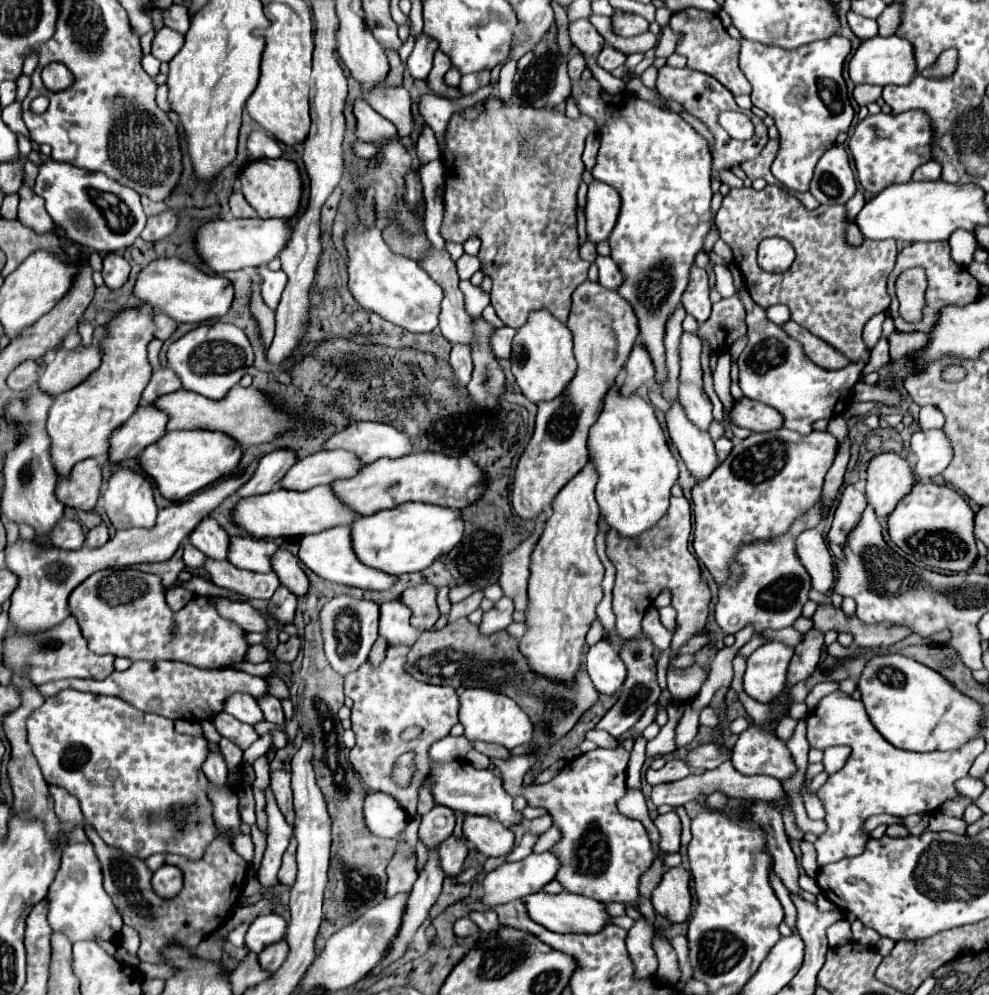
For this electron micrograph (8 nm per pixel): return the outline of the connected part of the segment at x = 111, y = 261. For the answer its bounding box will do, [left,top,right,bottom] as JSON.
[102,253,130,289]

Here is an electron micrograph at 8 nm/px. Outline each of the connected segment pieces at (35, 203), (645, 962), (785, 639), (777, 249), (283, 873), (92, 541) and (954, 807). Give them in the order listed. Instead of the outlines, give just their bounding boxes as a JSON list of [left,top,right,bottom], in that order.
[[18,179,56,235],[626,917,656,977],[762,627,804,647],[758,238,795,271],[278,839,296,885],[86,523,110,547],[938,797,972,817]]

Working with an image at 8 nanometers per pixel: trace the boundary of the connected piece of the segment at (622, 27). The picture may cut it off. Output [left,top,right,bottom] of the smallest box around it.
[612,9,648,37]

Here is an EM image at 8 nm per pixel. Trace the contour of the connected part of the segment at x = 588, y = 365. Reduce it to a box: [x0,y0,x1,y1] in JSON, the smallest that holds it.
[512,281,638,519]

